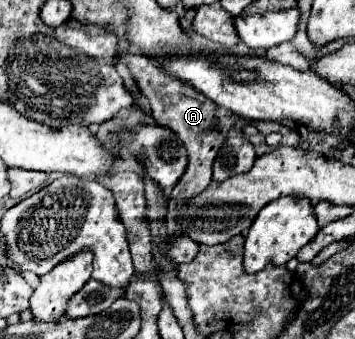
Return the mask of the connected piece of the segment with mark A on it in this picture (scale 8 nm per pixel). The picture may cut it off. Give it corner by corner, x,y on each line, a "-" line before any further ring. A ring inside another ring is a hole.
114,55
114,67
122,63
128,67
130,75
134,75
134,81
140,89
140,93
150,101
150,111
156,119
158,125
170,127
180,141
184,143
188,151
188,167
182,175
182,179
174,185
174,191
170,197
174,199
188,199
198,195
202,189
206,189
212,181
212,163
216,159
216,153
224,141
222,133
214,131
214,121
216,121
216,105
214,101
206,99
200,91
194,91
188,83
182,83
180,79
172,79
164,69
154,65
146,55

